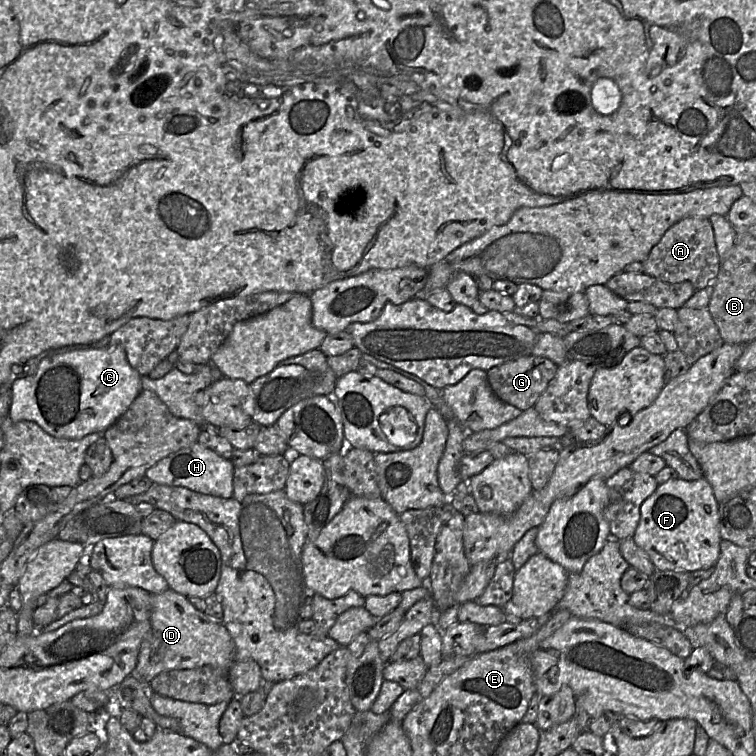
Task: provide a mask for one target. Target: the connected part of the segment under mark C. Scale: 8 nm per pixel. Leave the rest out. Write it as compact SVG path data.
M121 345L60 348L54 350L51 356L43 358L33 375L17 378L11 383L8 417L13 422L35 422L56 438L79 440L90 433L103 433L127 411L143 390L141 378L140 373L130 365Z

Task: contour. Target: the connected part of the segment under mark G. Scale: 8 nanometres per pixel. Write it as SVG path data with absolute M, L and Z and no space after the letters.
M531 355L497 365L486 372L495 395L523 412L534 406L557 369L550 359Z

